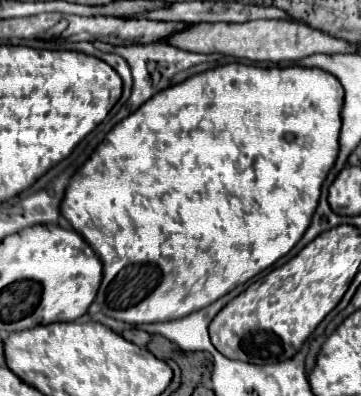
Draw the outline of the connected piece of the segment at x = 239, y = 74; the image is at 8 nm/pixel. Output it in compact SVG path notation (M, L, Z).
M225 64L195 74L177 86L161 90L157 96L149 98L139 110L131 112L127 118L115 124L105 134L103 142L93 150L89 160L71 176L65 190L65 200L61 202L61 216L71 224L75 232L79 232L87 240L87 244L97 252L103 262L103 280L95 298L101 312L109 318L129 324L177 320L213 304L215 300L219 300L239 284L245 284L255 274L263 272L281 256L285 256L309 228L321 194L321 184L329 168L335 164L339 152L341 102L343 88L339 80L319 68Z

